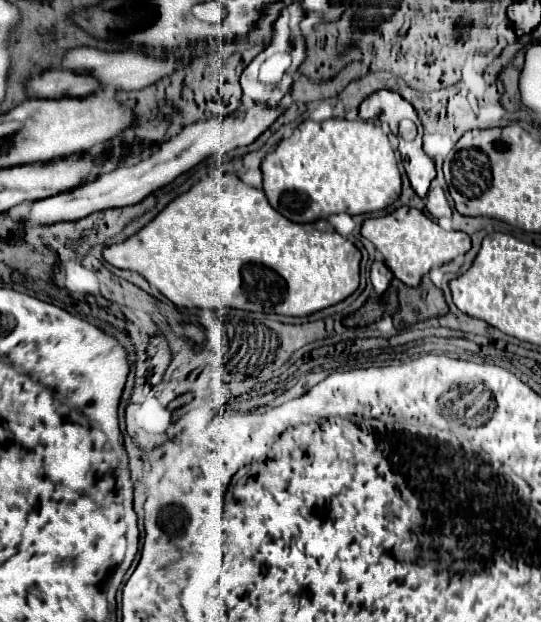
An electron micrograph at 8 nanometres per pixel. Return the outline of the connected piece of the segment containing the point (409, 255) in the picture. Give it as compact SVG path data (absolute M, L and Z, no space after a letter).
M402 206L384 218L366 220L362 224L362 236L376 246L392 274L406 286L418 286L422 276L426 276L430 268L442 266L470 250L470 236L466 232L448 232L426 218L420 210L410 206Z

